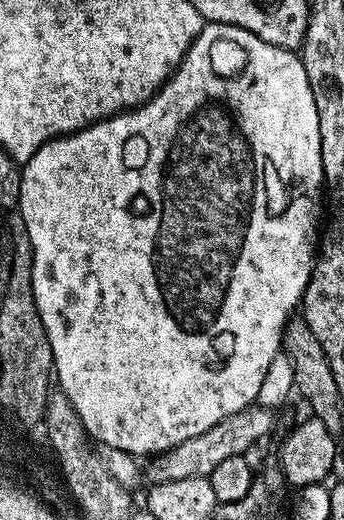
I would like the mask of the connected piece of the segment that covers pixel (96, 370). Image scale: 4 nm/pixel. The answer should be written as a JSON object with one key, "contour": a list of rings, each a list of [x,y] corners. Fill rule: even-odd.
{"contour":[[[219,21],[203,24],[200,35],[196,35],[192,47],[188,47],[184,59],[178,64],[174,74],[162,84],[162,88],[155,93],[153,99],[139,105],[137,109],[128,109],[124,113],[117,113],[115,117],[103,117],[102,120],[96,121],[80,131],[67,133],[44,143],[44,147],[40,147],[40,151],[36,151],[36,155],[32,155],[32,159],[25,161],[20,172],[22,178],[20,179],[20,195],[16,209],[22,214],[22,221],[28,231],[28,239],[32,243],[34,266],[30,282],[36,299],[36,307],[40,311],[40,319],[44,323],[44,331],[48,335],[48,343],[52,347],[56,385],[72,403],[72,407],[79,419],[82,420],[87,434],[99,446],[116,447],[120,451],[133,454],[138,459],[167,453],[168,450],[175,449],[180,443],[184,443],[184,439],[192,439],[196,435],[216,427],[216,423],[228,419],[228,415],[236,415],[242,409],[257,402],[260,385],[268,372],[269,364],[282,348],[282,333],[285,331],[286,322],[299,308],[302,292],[306,289],[311,268],[316,260],[312,249],[310,253],[310,228],[314,225],[314,204],[317,203],[318,196],[323,196],[324,193],[320,119],[316,115],[316,99],[312,99],[312,87],[308,83],[308,75],[304,75],[302,58],[297,52],[281,49],[272,43],[264,43],[264,39],[252,35],[252,31],[244,31],[235,25],[225,25]]]}

